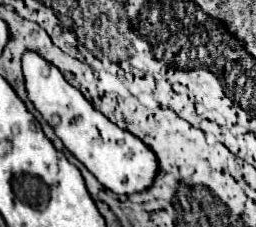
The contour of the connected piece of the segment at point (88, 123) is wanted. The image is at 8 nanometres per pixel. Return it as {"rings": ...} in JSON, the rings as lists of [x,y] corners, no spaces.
{"rings":[[[31,50],[23,52],[23,74],[25,82],[31,84],[31,102],[35,104],[35,108],[53,126],[63,146],[81,164],[85,164],[85,168],[105,188],[113,190],[115,194],[133,194],[149,188],[153,176],[157,174],[157,158],[139,138],[109,122],[83,98],[77,88],[73,88],[63,78],[63,74],[53,64],[49,64]]]}

